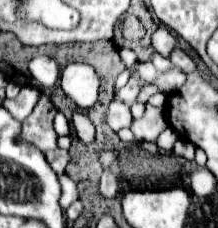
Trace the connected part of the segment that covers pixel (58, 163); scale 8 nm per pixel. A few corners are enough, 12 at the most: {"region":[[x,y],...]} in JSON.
{"region":[[67,149],[45,153],[57,175],[65,173],[71,155]]}

